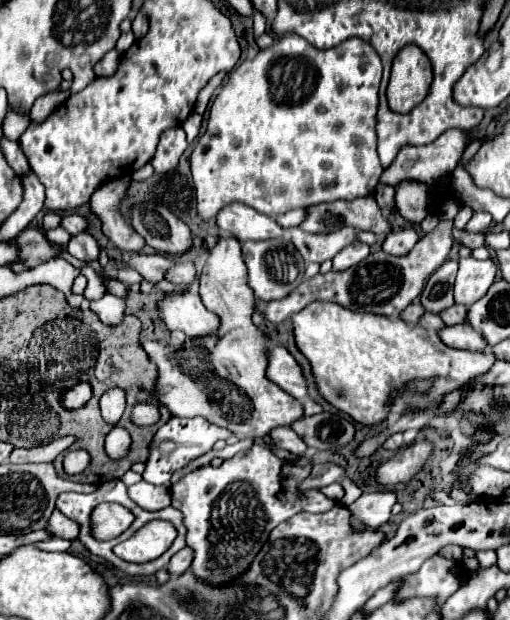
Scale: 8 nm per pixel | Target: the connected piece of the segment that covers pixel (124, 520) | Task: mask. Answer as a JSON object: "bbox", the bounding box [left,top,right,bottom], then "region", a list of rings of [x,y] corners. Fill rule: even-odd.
{"bbox":[94,503,134,541],"region":[[[114,503],[98,505],[98,509],[94,509],[94,537],[102,541],[110,537],[118,537],[122,531],[130,527],[132,519],[134,515],[122,505],[114,505]]]}

